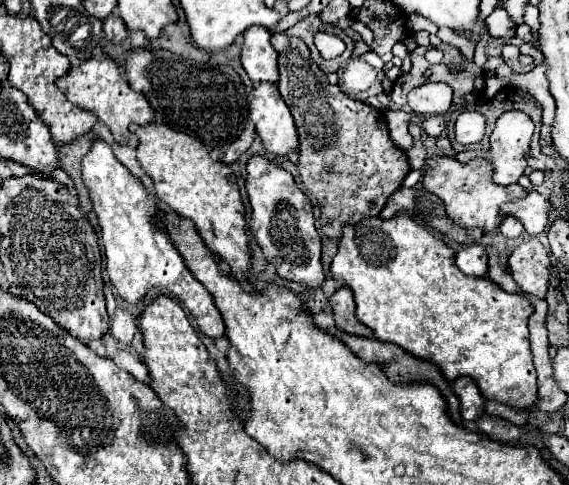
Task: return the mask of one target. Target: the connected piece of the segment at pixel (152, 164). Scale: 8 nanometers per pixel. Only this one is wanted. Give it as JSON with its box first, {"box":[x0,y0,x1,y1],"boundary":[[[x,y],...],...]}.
{"box":[131,121,251,281],"boundary":[[[153,121],[147,125],[135,125],[131,131],[139,137],[137,161],[153,179],[157,197],[175,213],[195,223],[205,245],[213,251],[213,255],[229,263],[231,275],[237,281],[247,279],[251,253],[245,235],[245,207],[241,203],[233,171],[221,161],[213,161],[199,139],[173,131],[165,123]]]}

